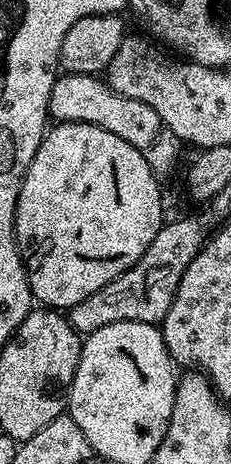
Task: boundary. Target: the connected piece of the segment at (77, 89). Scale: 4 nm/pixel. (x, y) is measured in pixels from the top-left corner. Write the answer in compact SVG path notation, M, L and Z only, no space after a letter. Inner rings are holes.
M59 74L50 94L49 118L59 123L100 125L100 129L116 133L116 137L128 141L128 145L139 147L143 153L149 150L164 128L162 118L158 116L156 109L152 109L152 105L144 105L132 97L116 93L105 78L96 75Z

